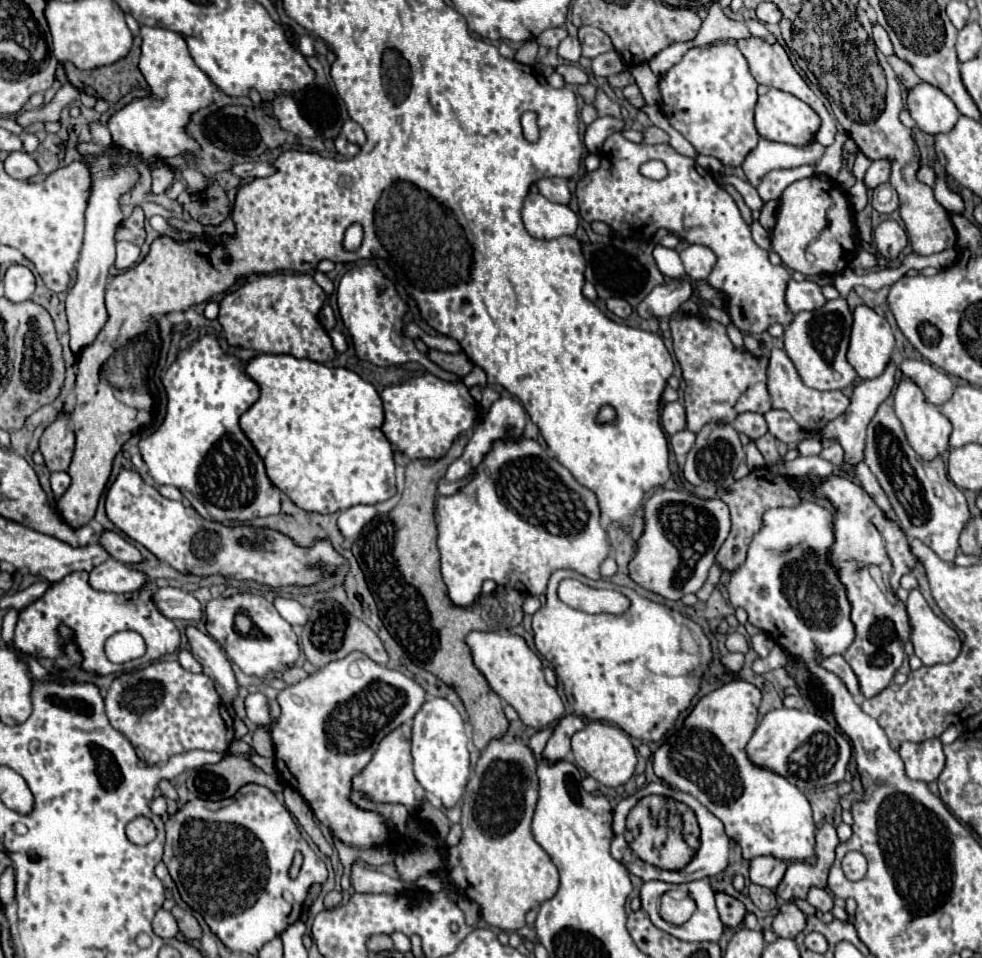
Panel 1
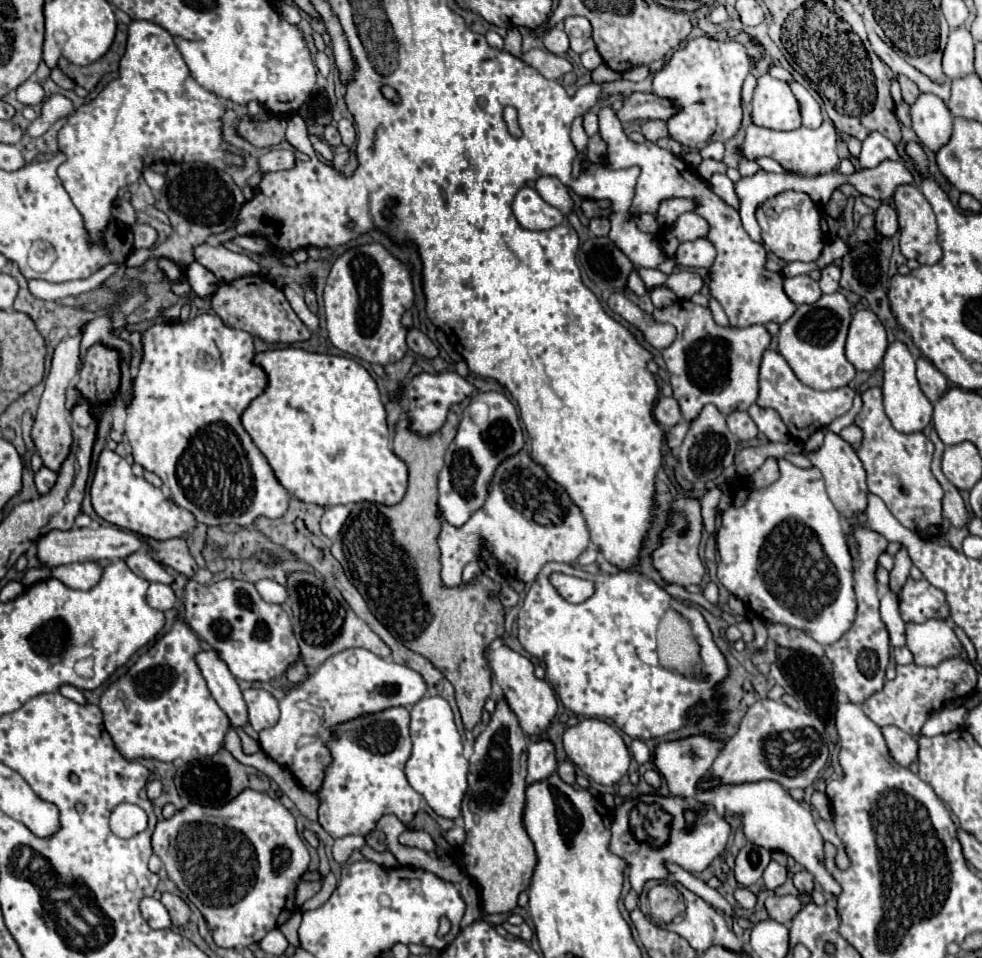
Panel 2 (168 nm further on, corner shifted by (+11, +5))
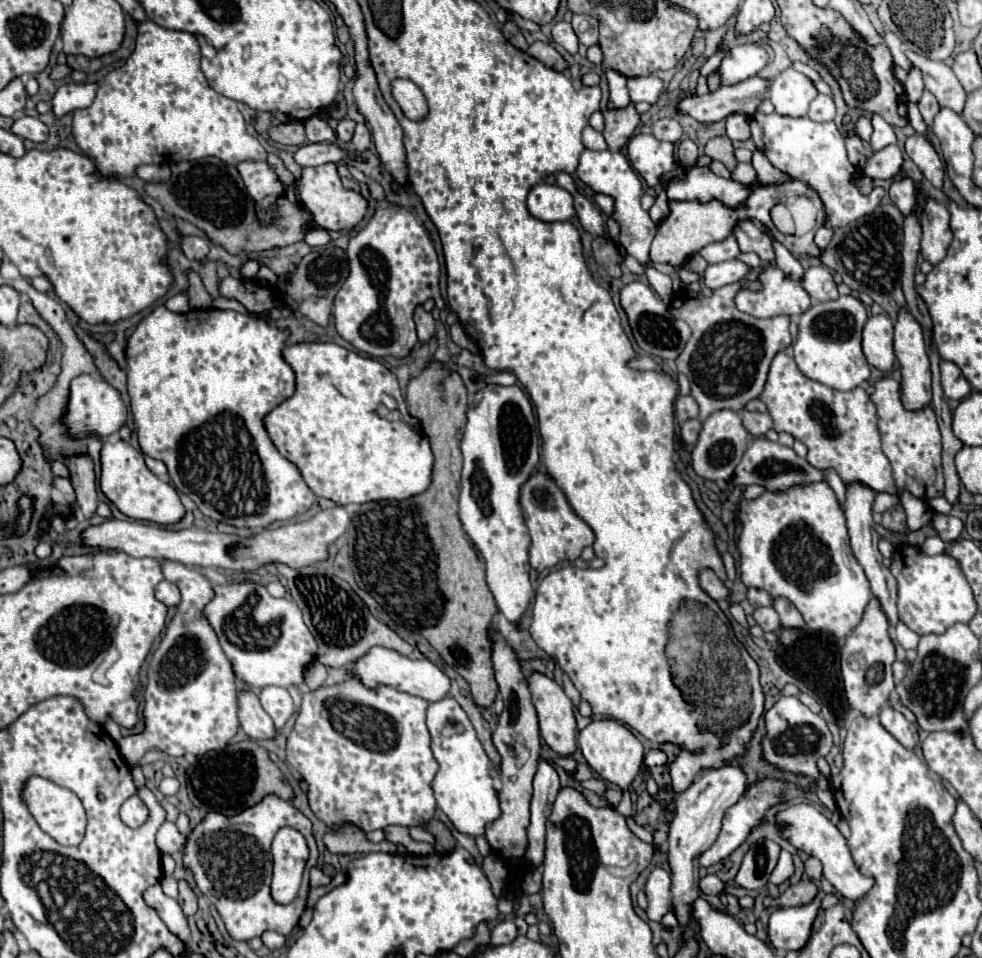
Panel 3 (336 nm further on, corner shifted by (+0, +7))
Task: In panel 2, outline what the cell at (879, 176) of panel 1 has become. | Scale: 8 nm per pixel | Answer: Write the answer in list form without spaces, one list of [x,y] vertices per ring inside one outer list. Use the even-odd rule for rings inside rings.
[[[872,131],[864,141],[862,141],[862,151],[858,155],[858,161],[862,167],[876,167],[880,161],[894,159],[898,161],[898,153],[892,141],[888,141],[882,133]]]

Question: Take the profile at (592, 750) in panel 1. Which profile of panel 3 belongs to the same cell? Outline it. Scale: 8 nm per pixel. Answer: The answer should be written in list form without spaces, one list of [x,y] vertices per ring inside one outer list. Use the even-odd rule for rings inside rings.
[[[593,719],[585,729],[579,731],[577,743],[579,743],[579,749],[581,749],[583,757],[587,759],[589,767],[593,771],[597,771],[605,781],[621,787],[623,796],[616,809],[625,817],[629,829],[635,836],[652,845],[657,851],[658,847],[653,843],[653,835],[639,826],[632,818],[632,802],[628,789],[631,786],[631,781],[635,779],[635,775],[639,773],[641,763],[643,763],[643,745],[639,743],[639,739],[625,725],[621,725],[615,719]]]

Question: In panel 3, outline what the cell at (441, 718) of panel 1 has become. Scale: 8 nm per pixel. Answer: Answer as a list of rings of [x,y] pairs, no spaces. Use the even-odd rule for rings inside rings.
[[[453,697],[429,703],[427,729],[431,733],[431,751],[439,763],[439,771],[433,779],[433,791],[437,805],[451,819],[453,827],[471,837],[483,835],[485,825],[501,815],[499,799],[491,775],[491,761],[485,755],[471,721]]]

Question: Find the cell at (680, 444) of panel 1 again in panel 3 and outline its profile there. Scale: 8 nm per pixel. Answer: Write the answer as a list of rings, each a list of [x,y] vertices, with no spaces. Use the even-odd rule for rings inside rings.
[[[689,419],[681,425],[681,439],[691,447],[697,441],[699,431],[701,431],[701,421],[699,419]]]

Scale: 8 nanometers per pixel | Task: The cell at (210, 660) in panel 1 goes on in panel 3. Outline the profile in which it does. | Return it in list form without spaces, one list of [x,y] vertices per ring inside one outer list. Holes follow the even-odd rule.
[[[249,689],[237,691],[237,705],[239,705],[241,729],[251,739],[271,739],[271,737],[275,737],[277,729],[273,727],[271,717],[263,711],[259,697],[253,691],[249,691]]]

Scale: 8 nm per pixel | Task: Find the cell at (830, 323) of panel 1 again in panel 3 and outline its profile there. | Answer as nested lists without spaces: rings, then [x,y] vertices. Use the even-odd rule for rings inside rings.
[[[841,295],[835,301],[813,303],[799,317],[799,335],[793,345],[793,357],[803,375],[831,389],[849,391],[869,379],[871,367],[861,351],[861,329],[867,321],[867,311],[853,295]]]

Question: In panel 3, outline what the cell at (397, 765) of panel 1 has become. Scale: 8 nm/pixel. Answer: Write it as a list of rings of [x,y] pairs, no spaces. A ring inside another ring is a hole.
[[[347,679],[339,685],[323,685],[315,691],[305,693],[303,703],[299,707],[299,715],[295,721],[295,727],[287,739],[287,761],[289,765],[293,765],[301,777],[307,781],[309,791],[309,805],[311,811],[327,825],[331,827],[331,823],[355,823],[355,827],[363,829],[363,831],[375,831],[375,829],[385,829],[389,825],[405,825],[405,827],[413,827],[413,825],[425,825],[433,815],[435,815],[435,795],[431,789],[431,781],[439,769],[437,761],[433,759],[431,747],[429,747],[429,731],[425,725],[425,711],[427,711],[427,701],[421,697],[413,697],[409,693],[401,693],[393,687],[379,687],[375,691],[365,689],[357,679]]]

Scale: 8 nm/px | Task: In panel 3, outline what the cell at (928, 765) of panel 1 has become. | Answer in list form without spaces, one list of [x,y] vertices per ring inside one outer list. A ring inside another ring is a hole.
[[[885,707],[881,711],[881,725],[907,749],[915,749],[919,745],[919,727],[917,723],[907,721],[899,711]]]

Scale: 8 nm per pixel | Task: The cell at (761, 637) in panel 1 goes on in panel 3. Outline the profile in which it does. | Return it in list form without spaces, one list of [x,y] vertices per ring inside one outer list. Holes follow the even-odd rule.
[[[759,607],[759,609],[755,609],[753,617],[755,617],[757,625],[759,625],[765,633],[769,633],[769,631],[779,631],[779,629],[781,629],[779,615],[775,613],[773,607]]]

